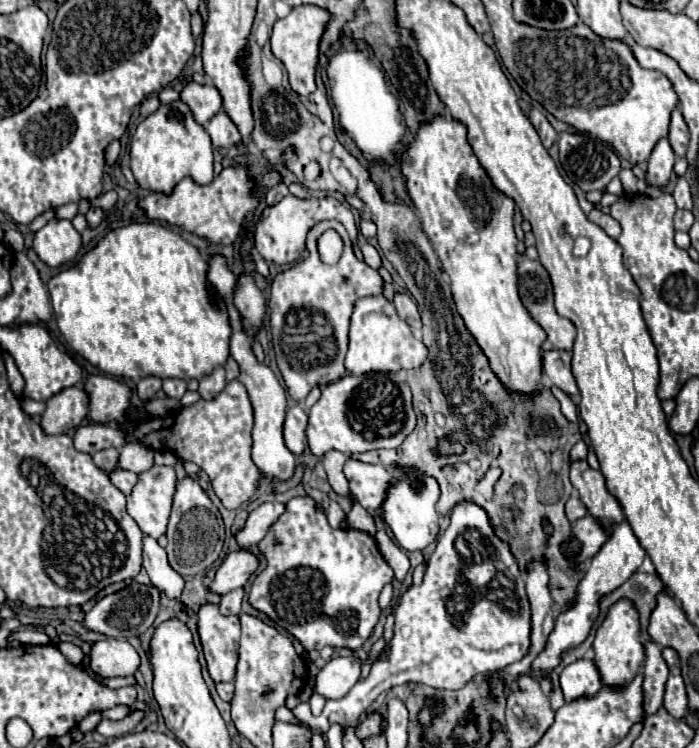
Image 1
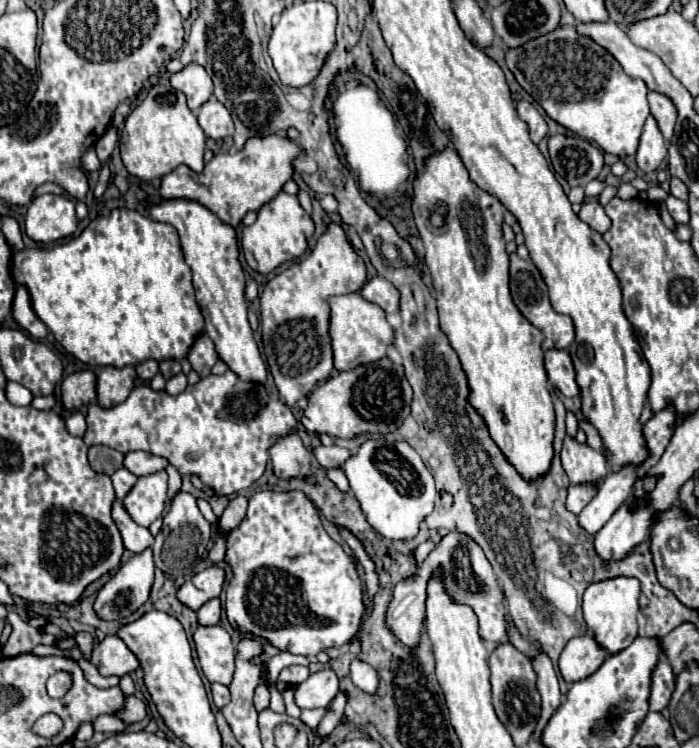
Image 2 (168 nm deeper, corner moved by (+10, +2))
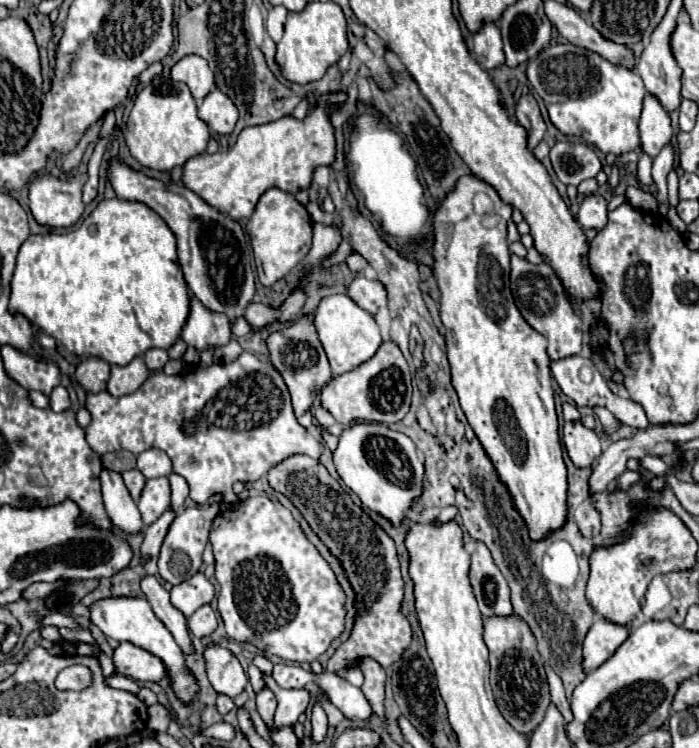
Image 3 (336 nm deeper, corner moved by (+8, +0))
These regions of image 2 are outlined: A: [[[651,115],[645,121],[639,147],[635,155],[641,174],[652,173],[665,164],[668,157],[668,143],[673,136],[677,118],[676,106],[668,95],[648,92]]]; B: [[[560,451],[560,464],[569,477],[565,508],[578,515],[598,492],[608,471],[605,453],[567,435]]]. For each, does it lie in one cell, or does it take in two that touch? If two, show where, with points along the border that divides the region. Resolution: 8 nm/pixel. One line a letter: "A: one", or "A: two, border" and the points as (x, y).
A: two, border (652, 114), (658, 130), (667, 143)
B: two, border (570, 484), (589, 483), (597, 489)

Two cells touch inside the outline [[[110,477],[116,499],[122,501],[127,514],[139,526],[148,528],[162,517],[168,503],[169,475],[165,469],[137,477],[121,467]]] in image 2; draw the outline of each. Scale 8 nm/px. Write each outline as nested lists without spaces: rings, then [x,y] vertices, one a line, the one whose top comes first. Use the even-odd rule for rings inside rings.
[[[125,467],[119,468],[111,477],[112,486],[115,489],[116,499],[123,501],[128,492],[133,489],[133,485],[137,482],[137,476],[131,474]]]
[[[165,469],[147,476],[138,476],[133,489],[122,501],[131,519],[148,528],[160,519],[168,503],[168,478]]]

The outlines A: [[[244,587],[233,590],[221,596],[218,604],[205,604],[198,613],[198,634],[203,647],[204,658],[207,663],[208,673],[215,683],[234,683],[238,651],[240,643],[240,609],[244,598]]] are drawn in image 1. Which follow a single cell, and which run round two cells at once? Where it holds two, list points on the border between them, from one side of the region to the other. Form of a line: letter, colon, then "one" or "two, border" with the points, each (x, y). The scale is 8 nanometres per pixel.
A: two, border (218, 604), (218, 609), (224, 615), (236, 614), (238, 616)

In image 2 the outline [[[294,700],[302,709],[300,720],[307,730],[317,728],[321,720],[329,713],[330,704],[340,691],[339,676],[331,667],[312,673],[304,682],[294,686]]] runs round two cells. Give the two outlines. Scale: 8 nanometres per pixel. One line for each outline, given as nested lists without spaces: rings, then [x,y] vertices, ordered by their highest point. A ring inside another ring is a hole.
[[[325,667],[310,674],[304,682],[294,687],[294,700],[297,706],[300,709],[315,709],[330,707],[342,684],[335,670]]]
[[[322,707],[315,709],[302,709],[300,720],[303,721],[307,730],[312,731],[317,728],[321,720],[329,713],[330,707]]]

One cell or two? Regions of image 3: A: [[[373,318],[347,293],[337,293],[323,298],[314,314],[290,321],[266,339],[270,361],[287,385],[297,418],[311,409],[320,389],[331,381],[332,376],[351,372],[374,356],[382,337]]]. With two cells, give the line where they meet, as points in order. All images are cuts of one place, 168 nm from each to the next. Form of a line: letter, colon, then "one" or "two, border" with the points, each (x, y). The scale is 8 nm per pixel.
A: two, border (313, 314), (312, 324), (333, 375)

